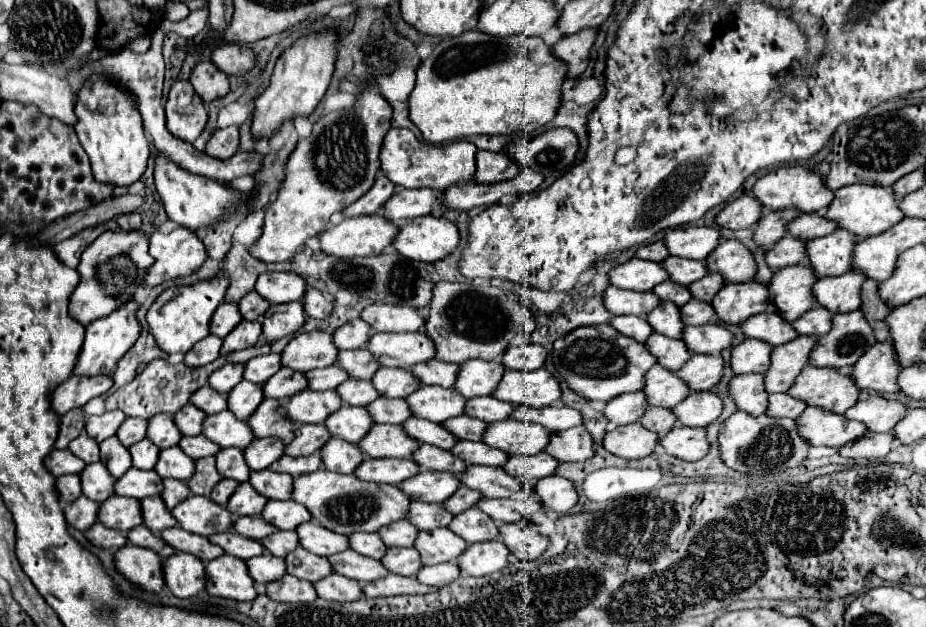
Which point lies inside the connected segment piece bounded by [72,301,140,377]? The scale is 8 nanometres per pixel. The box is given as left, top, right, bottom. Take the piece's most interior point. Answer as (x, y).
(107, 339)

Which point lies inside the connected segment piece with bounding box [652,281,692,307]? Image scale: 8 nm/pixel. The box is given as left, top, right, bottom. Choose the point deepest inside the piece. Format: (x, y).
(678, 294)

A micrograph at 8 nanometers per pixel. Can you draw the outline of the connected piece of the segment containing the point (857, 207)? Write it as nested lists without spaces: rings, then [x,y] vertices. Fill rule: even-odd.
[[[848,185],[840,187],[834,193],[832,203],[828,205],[824,217],[828,221],[834,221],[838,229],[846,229],[856,239],[866,239],[880,235],[888,231],[892,225],[896,225],[904,215],[898,209],[898,201],[894,199],[892,187],[876,187],[876,185]]]

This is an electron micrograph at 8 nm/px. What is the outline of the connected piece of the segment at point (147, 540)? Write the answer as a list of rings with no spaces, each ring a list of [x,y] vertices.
[[[144,525],[134,527],[126,537],[128,537],[128,543],[132,543],[132,545],[136,545],[136,547],[140,545],[140,547],[152,549],[152,551],[156,551],[162,559],[166,559],[166,557],[170,557],[170,555],[174,553],[174,549],[172,549],[168,543],[164,543],[158,535],[150,533],[148,527],[144,527]]]

